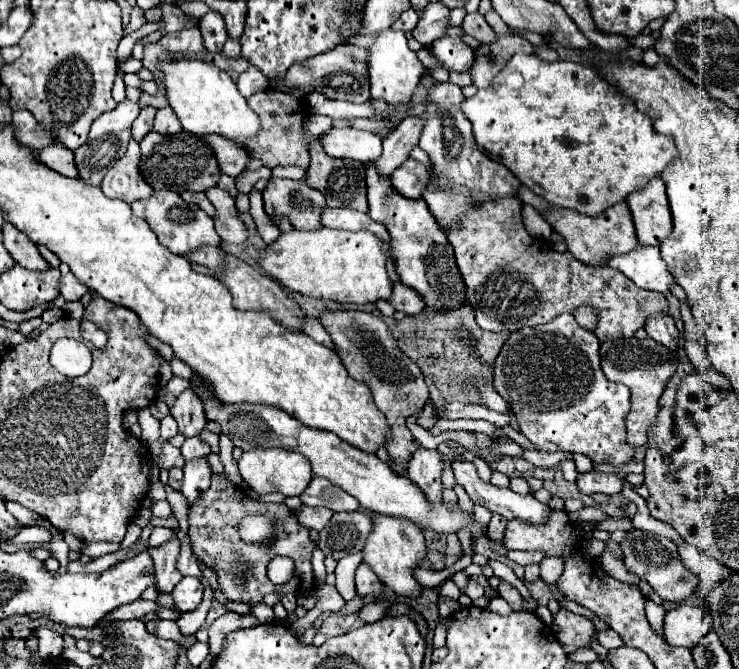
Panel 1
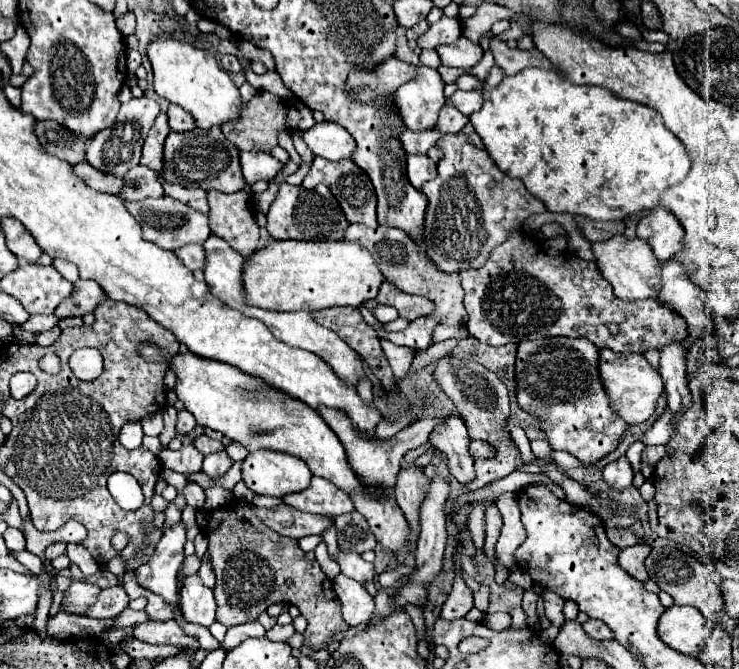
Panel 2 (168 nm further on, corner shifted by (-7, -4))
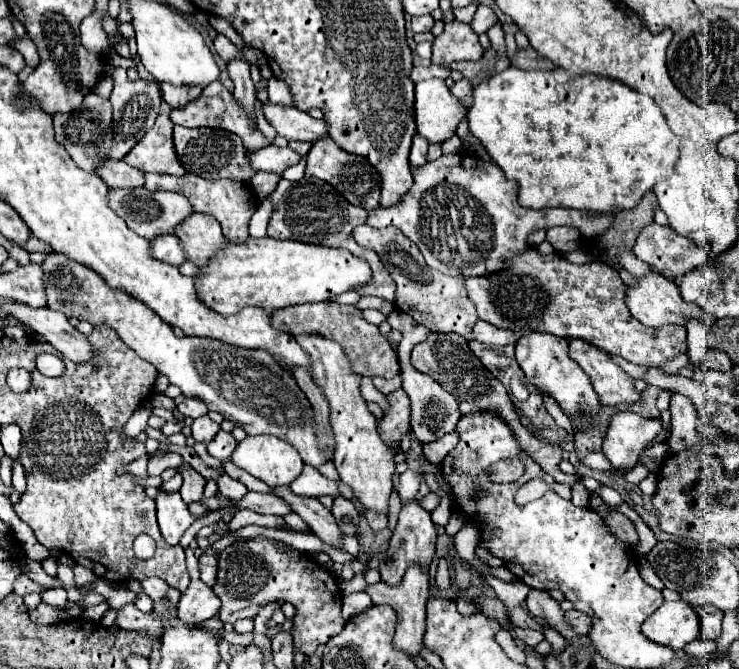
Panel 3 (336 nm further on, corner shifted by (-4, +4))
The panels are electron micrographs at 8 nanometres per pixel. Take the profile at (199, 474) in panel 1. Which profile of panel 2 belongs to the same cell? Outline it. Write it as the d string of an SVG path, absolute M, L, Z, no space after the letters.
M223 450L223 452L217 452L217 454L205 456L201 472L205 472L209 478L221 478L231 468L231 464L233 464L233 460Z

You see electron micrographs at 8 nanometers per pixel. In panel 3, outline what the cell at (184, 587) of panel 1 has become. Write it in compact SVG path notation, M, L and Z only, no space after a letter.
M186 548L186 564L190 572L190 588L186 594L182 594L178 604L178 618L184 624L198 624L208 618L214 618L220 610L220 598L200 580L198 570L198 558L190 548Z

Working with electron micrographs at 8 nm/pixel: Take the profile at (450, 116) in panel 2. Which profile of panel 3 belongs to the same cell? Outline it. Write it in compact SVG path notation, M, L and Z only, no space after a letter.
M466 78L458 80L450 90L452 90L452 94L458 96L458 100L460 100L466 108L472 106L472 86L470 86L470 82L468 82Z

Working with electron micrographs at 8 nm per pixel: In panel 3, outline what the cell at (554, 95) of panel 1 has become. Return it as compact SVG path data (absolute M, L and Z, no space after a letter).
M510 66L504 72L490 76L486 82L474 88L474 104L468 112L468 124L470 124L470 134L480 140L480 144L486 148L492 160L506 172L510 180L518 182L520 204L532 210L560 206L560 208L574 208L582 212L616 212L616 210L634 208L634 204L638 204L638 200L646 194L646 190L652 190L658 180L666 178L666 174L674 170L674 164L678 160L678 140L670 132L658 104L648 94L636 92L634 88L628 88L624 82L618 82L612 78L594 76L594 74L574 76L562 68L554 68L550 72L536 72L536 70L520 70L516 66Z

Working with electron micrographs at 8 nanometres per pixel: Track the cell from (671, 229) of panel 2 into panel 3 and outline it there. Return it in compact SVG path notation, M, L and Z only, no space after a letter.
M650 224L648 228L644 228L640 232L640 236L634 244L634 254L638 260L646 262L652 272L668 276L672 280L676 280L678 276L684 276L686 272L692 272L692 270L696 270L708 262L708 250L706 248L702 248L694 240L690 240L690 238L670 230L670 228L658 226L658 224Z

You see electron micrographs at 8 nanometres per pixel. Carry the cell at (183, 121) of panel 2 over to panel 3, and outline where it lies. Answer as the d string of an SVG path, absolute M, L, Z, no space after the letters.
M162 84L164 100L172 108L182 108L190 100L194 100L202 92L202 86L174 86L174 84Z

